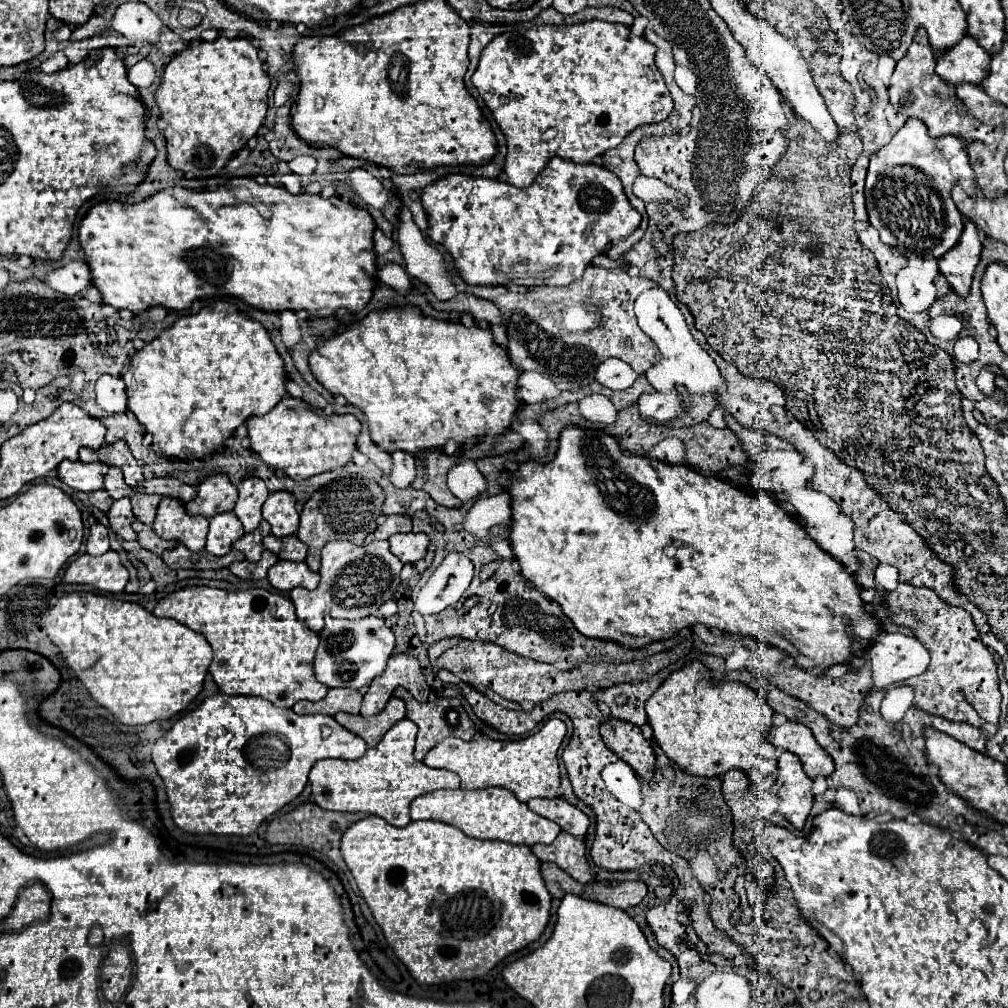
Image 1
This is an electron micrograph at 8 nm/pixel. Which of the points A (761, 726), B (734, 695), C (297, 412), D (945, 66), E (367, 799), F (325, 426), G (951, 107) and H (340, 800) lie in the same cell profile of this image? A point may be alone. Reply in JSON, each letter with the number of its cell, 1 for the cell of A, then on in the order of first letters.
{"A":1,"B":1,"C":2,"D":3,"E":4,"F":2,"G":5,"H":4}

